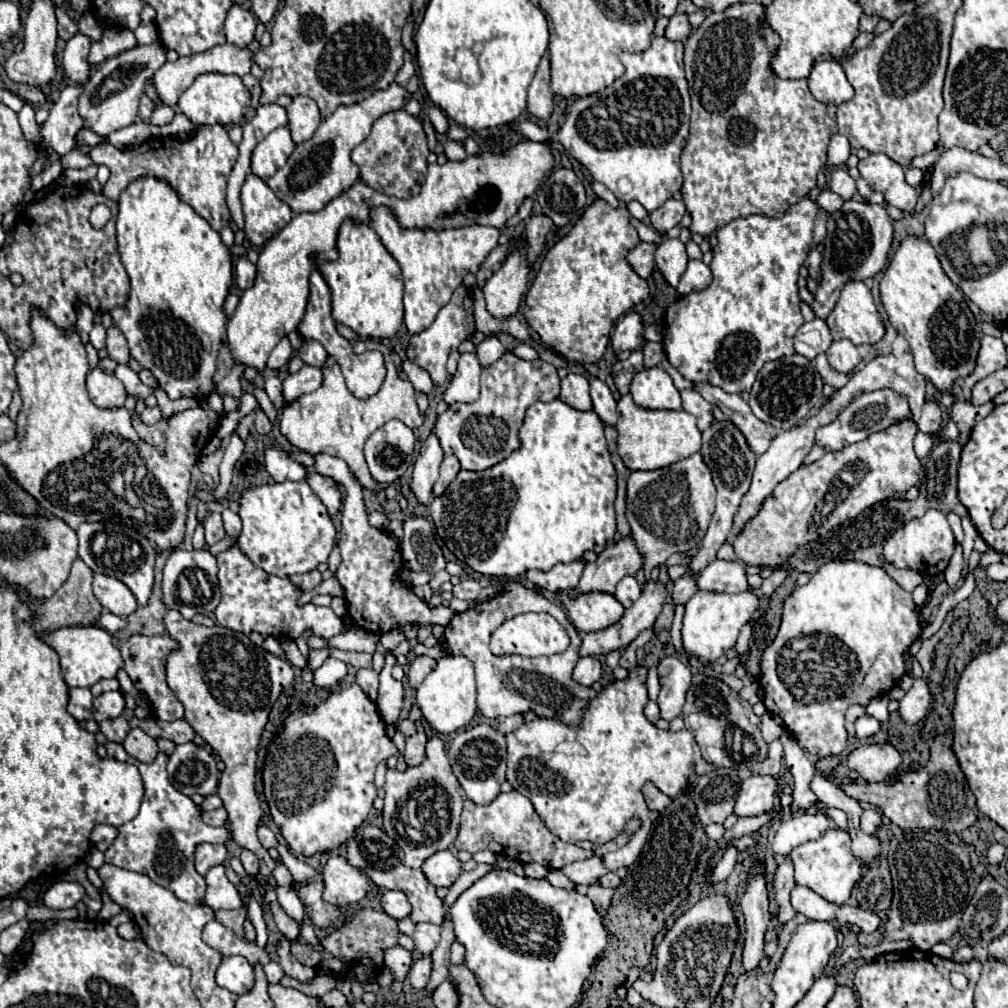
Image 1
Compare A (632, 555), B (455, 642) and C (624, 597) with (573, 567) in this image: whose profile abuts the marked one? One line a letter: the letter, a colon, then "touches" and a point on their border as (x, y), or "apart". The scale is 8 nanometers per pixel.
A: touches (579, 577)
B: touches (534, 586)
C: apart

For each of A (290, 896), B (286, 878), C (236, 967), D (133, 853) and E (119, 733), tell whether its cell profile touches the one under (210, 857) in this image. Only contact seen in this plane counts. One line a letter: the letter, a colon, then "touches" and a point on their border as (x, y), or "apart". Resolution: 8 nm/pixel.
A: apart
B: apart
C: apart
D: touches (194, 855)
E: apart

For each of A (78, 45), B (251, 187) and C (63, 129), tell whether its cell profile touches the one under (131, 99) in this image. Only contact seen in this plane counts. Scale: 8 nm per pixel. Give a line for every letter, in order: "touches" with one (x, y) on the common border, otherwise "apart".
A: touches (88, 77)
B: apart
C: touches (77, 109)

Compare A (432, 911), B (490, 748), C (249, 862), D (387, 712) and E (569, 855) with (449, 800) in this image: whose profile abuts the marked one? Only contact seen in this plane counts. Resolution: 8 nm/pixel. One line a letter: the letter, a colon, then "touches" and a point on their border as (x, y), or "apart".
A: touches (400, 848)
B: touches (454, 773)
C: apart
D: apart
E: touches (458, 823)

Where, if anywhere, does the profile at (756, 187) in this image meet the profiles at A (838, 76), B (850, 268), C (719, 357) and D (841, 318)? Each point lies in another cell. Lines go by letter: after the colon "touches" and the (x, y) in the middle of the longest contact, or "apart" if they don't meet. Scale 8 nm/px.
A: touches (813, 95)
B: apart
C: touches (760, 214)
D: apart

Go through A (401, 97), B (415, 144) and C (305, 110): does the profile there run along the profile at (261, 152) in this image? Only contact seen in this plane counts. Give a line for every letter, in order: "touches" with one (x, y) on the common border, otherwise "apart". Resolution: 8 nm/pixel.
A: touches (284, 164)
B: apart
C: touches (290, 135)

